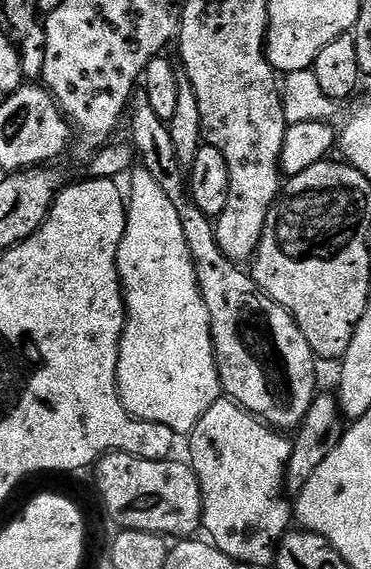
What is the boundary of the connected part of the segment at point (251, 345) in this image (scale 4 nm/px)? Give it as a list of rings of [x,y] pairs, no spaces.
[[[142,88],[133,93],[130,122],[131,118],[130,141],[136,147],[142,168],[150,172],[158,184],[162,184],[162,192],[166,192],[166,196],[170,196],[170,204],[178,208],[182,232],[186,232],[186,244],[194,260],[194,272],[198,276],[202,300],[206,300],[206,312],[210,312],[221,391],[269,426],[281,432],[295,431],[303,422],[306,412],[310,412],[310,404],[318,393],[318,359],[312,353],[306,336],[302,336],[302,328],[298,328],[286,308],[262,292],[251,273],[244,271],[243,274],[240,271],[243,269],[222,252],[216,242],[213,219],[192,203],[186,168],[178,160],[178,152],[174,152],[174,140],[170,140],[168,123],[154,113],[150,96],[146,96]]]

